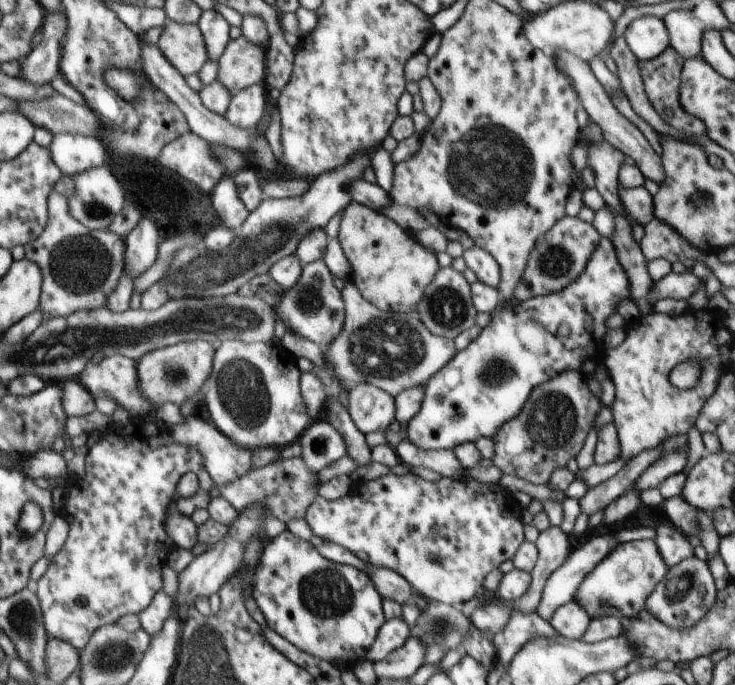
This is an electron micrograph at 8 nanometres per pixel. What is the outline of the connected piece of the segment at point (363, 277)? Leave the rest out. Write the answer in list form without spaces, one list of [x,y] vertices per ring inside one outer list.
[[[352,202],[343,210],[343,215],[339,224],[339,235],[342,250],[351,266],[351,282],[356,285],[360,294],[370,304],[385,313],[411,313],[417,310],[417,306],[423,297],[424,290],[438,272],[440,266],[436,259],[436,254],[422,246],[412,233],[400,228],[396,222],[388,218],[385,214],[374,212],[364,205]]]

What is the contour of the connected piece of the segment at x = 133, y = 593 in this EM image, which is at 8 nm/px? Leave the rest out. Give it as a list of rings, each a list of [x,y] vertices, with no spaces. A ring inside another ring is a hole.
[[[135,417],[126,426],[126,430],[122,430],[120,436],[115,434],[120,434],[120,432],[110,432],[110,434],[108,434],[108,430],[102,432],[102,436],[99,436],[98,440],[89,448],[85,458],[85,474],[83,478],[76,474],[69,474],[66,478],[63,488],[63,506],[58,511],[58,515],[63,517],[69,524],[67,539],[64,546],[50,559],[46,572],[44,572],[33,587],[43,611],[43,625],[48,638],[67,642],[78,650],[83,649],[87,645],[87,642],[95,634],[96,629],[107,624],[116,623],[123,616],[129,614],[138,615],[152,602],[156,593],[163,588],[163,568],[166,567],[168,556],[172,550],[177,548],[175,540],[165,529],[165,515],[169,510],[173,498],[176,500],[176,510],[180,514],[190,517],[196,508],[207,508],[211,501],[210,490],[216,485],[205,469],[204,455],[191,446],[176,442],[169,429],[161,423],[157,424],[154,421],[147,420],[145,417]],[[186,472],[194,472],[196,474],[199,488],[194,496],[176,498],[176,484],[178,484],[178,481]]]

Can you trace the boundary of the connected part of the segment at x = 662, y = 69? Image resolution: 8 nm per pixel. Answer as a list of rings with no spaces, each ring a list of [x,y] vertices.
[[[668,45],[666,50],[663,50],[656,58],[649,61],[638,61],[645,91],[649,101],[653,104],[653,108],[661,117],[674,128],[681,130],[683,133],[693,135],[701,135],[706,133],[704,123],[695,116],[692,116],[686,109],[683,108],[680,102],[679,88],[681,83],[681,70],[685,58],[682,58],[672,45]]]

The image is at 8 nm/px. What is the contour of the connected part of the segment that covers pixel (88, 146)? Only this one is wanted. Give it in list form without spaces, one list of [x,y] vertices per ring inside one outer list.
[[[53,135],[49,150],[59,169],[71,177],[91,168],[105,166],[107,160],[100,140],[88,135]]]

